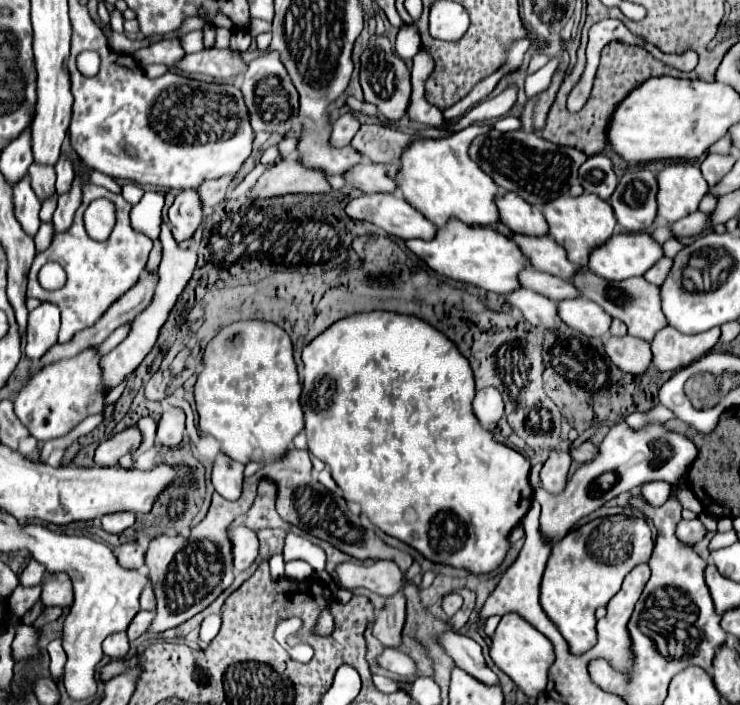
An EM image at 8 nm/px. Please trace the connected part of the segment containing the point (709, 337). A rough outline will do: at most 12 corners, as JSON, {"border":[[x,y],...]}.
{"border":[[659,330],[651,342],[661,372],[693,364],[717,346],[721,330],[687,336]]}

